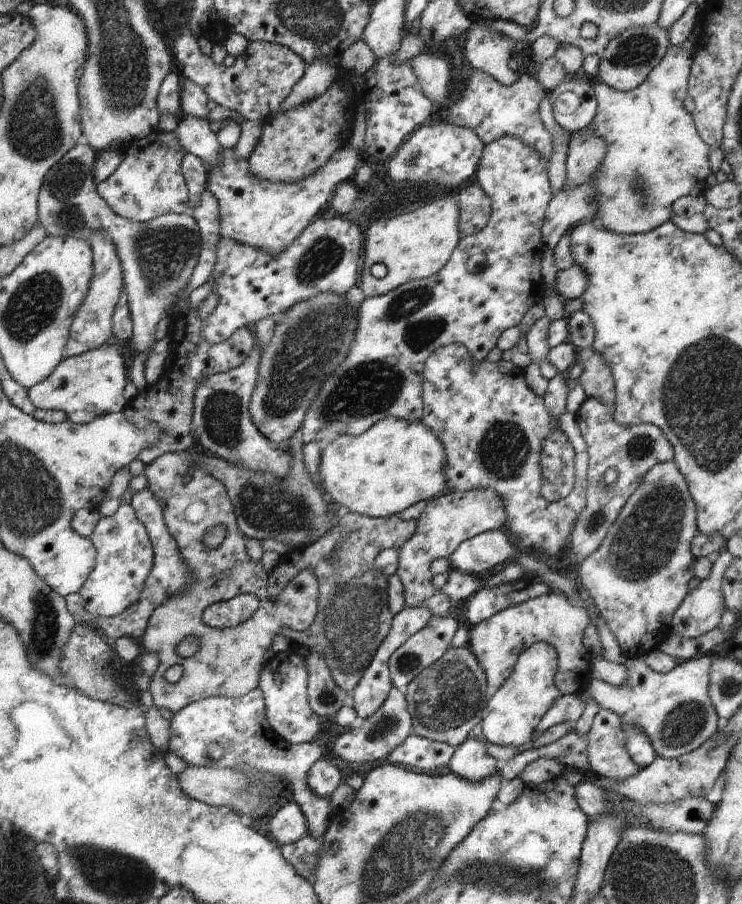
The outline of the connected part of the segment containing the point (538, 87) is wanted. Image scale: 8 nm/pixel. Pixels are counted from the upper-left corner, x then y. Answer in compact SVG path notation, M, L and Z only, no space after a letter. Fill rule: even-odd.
M530 67L522 68L520 76L511 84L500 84L487 72L474 68L465 75L465 82L462 96L448 107L448 122L451 125L471 128L485 145L502 137L517 138L522 144L538 151L547 169L553 155L553 140L539 118L539 104L547 91L534 77Z

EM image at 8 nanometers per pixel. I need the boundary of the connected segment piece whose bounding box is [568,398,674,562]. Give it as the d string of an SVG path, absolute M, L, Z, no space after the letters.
M595 398L584 399L577 417L589 454L587 505L573 526L568 551L575 554L576 562L582 562L600 546L609 526L634 494L644 475L656 464L672 461L674 453L660 428L653 424L622 426L613 419L613 412Z

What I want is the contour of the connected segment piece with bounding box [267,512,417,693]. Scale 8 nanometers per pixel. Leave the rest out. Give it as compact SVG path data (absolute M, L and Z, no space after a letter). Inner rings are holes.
M347 512L330 534L318 539L314 544L286 553L269 573L267 593L271 601L279 596L286 584L304 570L309 570L316 577L319 584L319 597L314 622L308 630L302 632L282 627L279 634L289 638L293 645L307 647L318 652L326 661L334 682L348 693L351 693L360 682L364 671L388 634L394 618L387 605L387 578L382 574L378 575L373 570L374 561L383 550L399 549L414 534L416 525L417 521L403 521L398 515L374 518ZM335 549L338 549L338 554L333 556L332 552Z

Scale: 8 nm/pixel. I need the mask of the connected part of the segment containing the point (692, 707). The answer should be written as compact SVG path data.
M713 654L677 662L667 673L656 672L641 657L627 658L627 677L614 686L592 680L587 691L602 709L615 712L624 725L633 725L652 743L658 757L675 759L700 748L721 725L711 703L708 687Z

